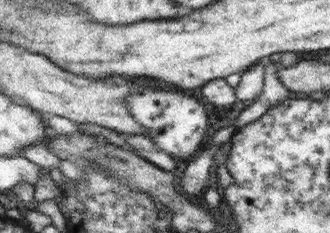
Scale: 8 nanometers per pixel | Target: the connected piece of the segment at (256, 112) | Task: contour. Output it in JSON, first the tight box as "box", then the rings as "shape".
{"box":[235,61,293,128],"shape":[[[270,61],[265,66],[262,92],[258,96],[257,101],[239,113],[235,124],[237,128],[261,119],[267,110],[270,110],[273,106],[279,105],[283,100],[287,100],[293,96],[278,80],[278,75],[276,74],[278,69],[279,65]]]}

